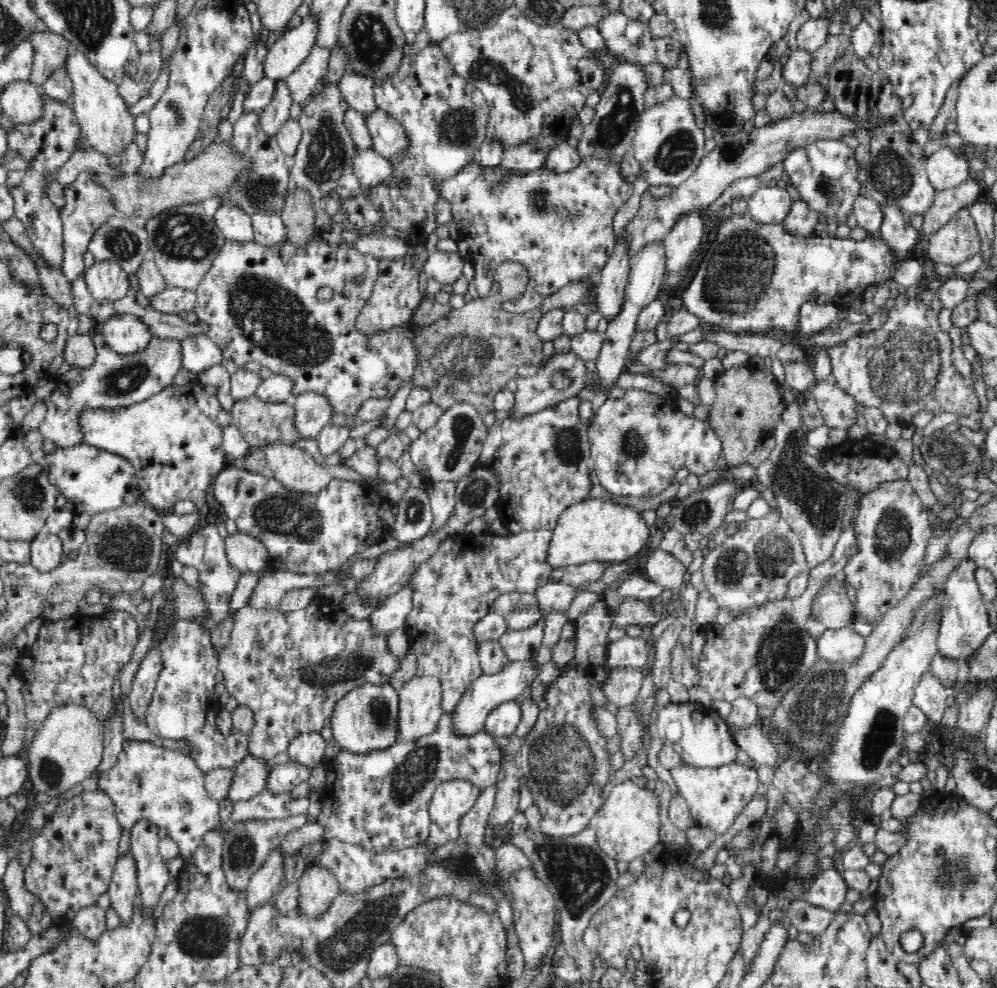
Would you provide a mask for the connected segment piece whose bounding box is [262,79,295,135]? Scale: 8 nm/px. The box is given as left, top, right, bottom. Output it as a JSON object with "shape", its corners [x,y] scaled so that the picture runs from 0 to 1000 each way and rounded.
{"shape":[[[287,80],[277,81],[276,85],[275,97],[263,111],[263,129],[265,129],[263,133],[272,137],[278,136],[281,127],[290,119],[291,109],[296,104]]]}

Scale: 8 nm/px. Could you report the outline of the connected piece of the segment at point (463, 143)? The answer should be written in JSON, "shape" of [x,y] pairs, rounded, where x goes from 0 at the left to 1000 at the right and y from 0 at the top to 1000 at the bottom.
{"shape":[[[439,44],[429,46],[425,49],[425,51],[423,51],[423,53],[417,56],[406,57],[398,75],[393,80],[389,79],[386,83],[377,84],[374,93],[378,109],[385,110],[393,119],[395,119],[395,121],[398,121],[400,126],[403,127],[408,140],[408,148],[405,152],[403,152],[403,154],[401,154],[401,156],[393,158],[390,162],[391,167],[393,168],[392,178],[394,178],[394,180],[391,180],[391,183],[383,184],[377,188],[372,188],[371,192],[369,192],[367,196],[363,196],[363,194],[355,194],[354,198],[348,200],[342,200],[341,198],[336,197],[336,200],[341,202],[340,215],[341,217],[345,217],[345,219],[347,219],[348,225],[351,225],[351,229],[353,229],[355,233],[363,233],[363,231],[369,231],[369,229],[391,229],[391,231],[399,233],[399,235],[403,237],[403,241],[405,241],[405,243],[412,243],[409,245],[411,249],[423,248],[431,237],[437,237],[437,231],[440,229],[439,222],[437,221],[438,214],[436,213],[437,205],[441,199],[441,191],[439,191],[439,188],[443,183],[457,178],[457,176],[466,171],[468,167],[477,163],[479,152],[481,152],[482,146],[487,142],[486,134],[490,120],[490,107],[486,103],[481,91],[478,91],[472,85],[468,85],[467,80],[457,75],[457,72],[449,64],[449,61],[444,55],[442,47]]]}

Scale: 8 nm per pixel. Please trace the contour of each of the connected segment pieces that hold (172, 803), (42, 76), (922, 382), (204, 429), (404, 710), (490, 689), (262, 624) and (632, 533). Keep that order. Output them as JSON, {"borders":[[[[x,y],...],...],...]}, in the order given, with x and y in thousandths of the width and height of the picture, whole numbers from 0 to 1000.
{"borders":[[[[125,749],[114,775],[100,781],[98,796],[112,807],[122,838],[132,838],[138,831],[150,831],[162,838],[179,855],[180,864],[185,869],[192,868],[202,854],[203,847],[221,834],[220,811],[214,809],[206,799],[206,784],[192,764],[187,765],[181,759],[156,755],[150,750]]],[[[51,31],[38,32],[29,37],[32,45],[33,66],[29,83],[42,88],[58,69],[64,69],[66,57],[70,53],[70,45],[61,34]]],[[[909,296],[907,298],[897,298],[898,310],[891,316],[891,325],[882,333],[870,334],[867,338],[861,338],[854,341],[849,345],[845,345],[841,349],[832,352],[832,364],[835,367],[835,382],[843,393],[849,396],[860,408],[865,408],[872,412],[881,413],[888,419],[888,422],[893,427],[902,428],[905,431],[914,431],[916,427],[916,421],[924,418],[925,416],[934,416],[935,418],[952,417],[961,419],[961,421],[972,422],[982,416],[981,399],[977,395],[976,386],[971,384],[962,378],[956,369],[955,361],[955,347],[951,337],[943,331],[943,325],[941,319],[937,314],[933,314],[932,310],[929,310],[922,302],[915,302]]],[[[196,384],[184,391],[173,387],[150,403],[128,411],[79,415],[77,428],[84,449],[120,460],[132,467],[142,505],[157,518],[172,515],[177,508],[184,506],[192,507],[201,515],[207,509],[214,484],[231,470],[223,446],[225,432],[233,428],[232,418],[221,411],[217,399],[207,398],[205,391]]],[[[415,683],[400,698],[401,741],[399,749],[415,751],[433,743],[446,721],[441,685]]],[[[536,668],[528,670],[510,670],[502,680],[497,682],[481,683],[463,701],[459,713],[452,719],[454,740],[461,747],[471,747],[486,739],[486,731],[492,719],[505,711],[516,710],[522,702],[533,694],[540,682]]],[[[315,604],[312,605],[309,613],[295,619],[283,619],[279,615],[257,617],[256,615],[251,615],[248,611],[241,615],[241,617],[238,617],[237,623],[235,623],[235,637],[232,643],[231,653],[223,657],[218,663],[220,667],[219,674],[225,684],[224,691],[230,702],[234,702],[240,713],[250,715],[255,720],[256,733],[249,744],[250,764],[260,767],[263,771],[266,771],[266,775],[271,777],[275,773],[275,767],[281,761],[288,760],[289,752],[296,745],[313,741],[321,742],[322,739],[325,739],[325,735],[331,729],[335,712],[339,711],[348,700],[366,691],[382,693],[391,690],[393,684],[401,678],[401,664],[393,662],[389,648],[391,648],[391,641],[382,642],[375,635],[371,623],[365,626],[365,628],[357,628],[355,623],[349,623],[347,619],[343,619],[343,615],[337,617],[335,613],[328,613],[326,609],[321,610],[321,607],[317,607],[317,604],[316,607]]],[[[591,503],[585,508],[572,512],[572,515],[563,521],[563,526],[556,536],[551,557],[551,569],[555,575],[569,572],[580,573],[580,571],[588,571],[588,569],[603,569],[607,572],[623,570],[638,564],[648,553],[650,554],[650,550],[652,550],[652,534],[644,524],[642,516],[628,512],[628,510],[624,512],[614,506]]]]}

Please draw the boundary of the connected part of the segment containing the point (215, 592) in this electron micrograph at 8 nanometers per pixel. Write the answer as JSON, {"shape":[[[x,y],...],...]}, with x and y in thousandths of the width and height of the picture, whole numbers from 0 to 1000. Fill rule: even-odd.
{"shape":[[[215,530],[204,533],[197,539],[182,546],[175,553],[174,561],[172,562],[177,569],[181,569],[184,574],[195,575],[200,580],[203,595],[201,600],[207,608],[207,612],[211,614],[211,628],[203,631],[207,636],[212,636],[212,639],[217,636],[216,632],[220,631],[227,622],[230,616],[230,609],[238,592],[238,587],[242,583],[235,574],[229,570],[226,559],[226,547],[221,544],[219,534]]]}

